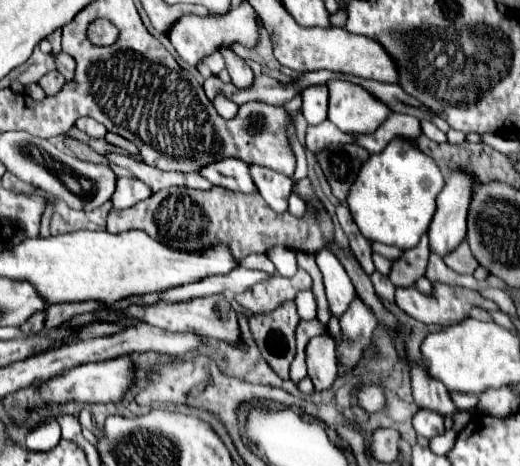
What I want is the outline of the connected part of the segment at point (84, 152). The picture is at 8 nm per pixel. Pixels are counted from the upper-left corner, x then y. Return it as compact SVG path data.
M66 137L64 143L74 151L74 155L76 155L78 159L86 159L86 161L94 161L94 163L108 163L106 157L98 155L96 151L92 151L92 149L90 149L88 145L84 145L84 143L78 143L78 141L70 139L70 137Z

